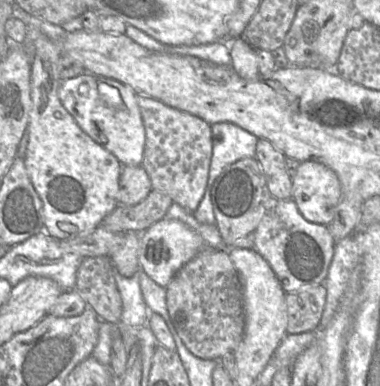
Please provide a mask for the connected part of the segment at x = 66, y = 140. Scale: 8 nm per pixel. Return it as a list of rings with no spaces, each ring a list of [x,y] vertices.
[[[28,29],[23,44],[30,56],[31,64],[31,109],[24,163],[30,181],[43,203],[44,230],[56,239],[67,240],[71,235],[59,227],[59,222],[66,222],[77,227],[78,236],[84,236],[101,225],[103,219],[119,204],[117,194],[122,164],[111,152],[87,135],[60,102],[58,87],[62,80],[59,77],[59,60],[63,53],[60,44],[50,40],[38,29]]]

